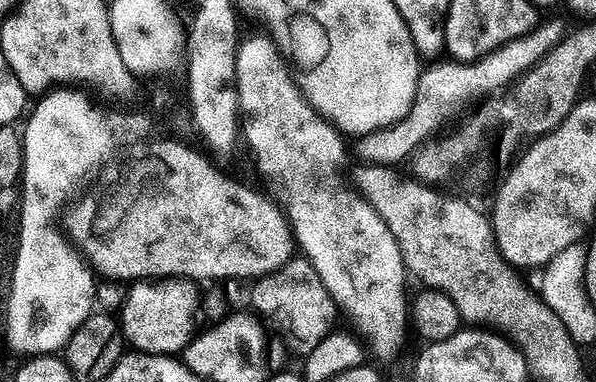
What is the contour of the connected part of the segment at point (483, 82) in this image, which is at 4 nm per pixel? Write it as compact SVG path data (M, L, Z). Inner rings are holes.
M559 18L540 21L538 26L529 32L517 36L517 40L509 40L501 48L489 52L476 62L456 62L454 60L435 60L428 68L420 69L417 80L417 92L413 96L413 104L409 104L409 112L401 116L391 126L364 134L358 139L359 154L364 163L372 166L395 166L406 157L414 155L420 146L432 136L438 135L443 125L454 114L459 114L470 102L478 103L488 96L495 96L511 85L515 79L533 64L537 64L565 36L563 22Z

